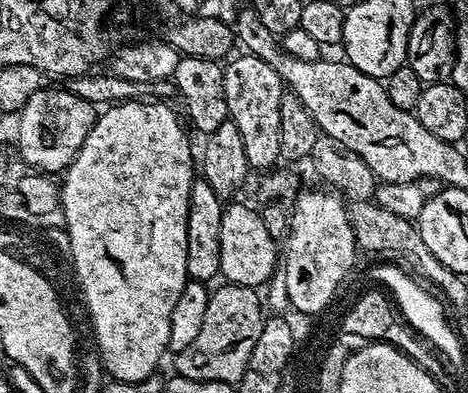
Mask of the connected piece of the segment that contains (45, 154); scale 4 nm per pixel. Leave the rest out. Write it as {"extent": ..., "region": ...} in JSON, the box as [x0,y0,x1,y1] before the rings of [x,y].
{"extent":[18,87,98,175],"region":[[[41,87],[38,91],[34,91],[34,95],[30,95],[30,99],[18,114],[20,120],[18,153],[33,170],[56,175],[56,172],[59,174],[72,164],[82,143],[86,143],[86,135],[90,135],[98,113],[89,101],[72,92],[71,88],[48,88]]]}

